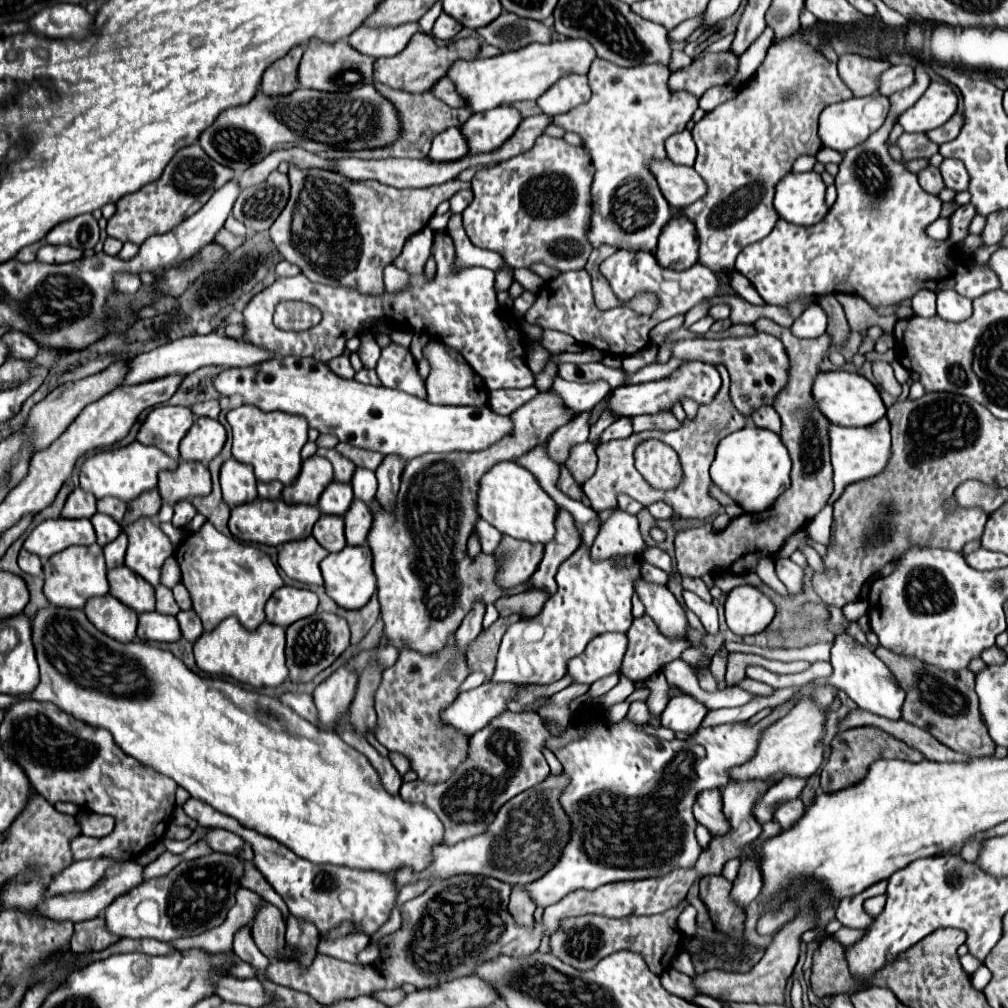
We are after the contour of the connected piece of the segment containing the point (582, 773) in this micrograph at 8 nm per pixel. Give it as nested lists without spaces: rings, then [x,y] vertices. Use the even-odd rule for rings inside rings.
[[[792,701],[776,707],[772,715],[764,717],[762,721],[748,725],[746,721],[738,723],[724,723],[716,727],[704,727],[700,733],[680,741],[662,741],[656,737],[646,735],[640,725],[622,721],[622,723],[610,723],[610,721],[598,721],[586,737],[562,747],[556,751],[558,761],[562,763],[564,771],[570,775],[568,791],[562,795],[562,803],[572,819],[572,839],[568,843],[568,849],[564,849],[564,855],[560,857],[560,863],[544,879],[538,879],[536,883],[528,883],[528,891],[532,899],[540,907],[548,907],[562,897],[566,897],[572,891],[578,889],[598,889],[606,883],[616,881],[636,881],[636,879],[654,879],[668,875],[670,871],[678,867],[694,867],[696,859],[702,853],[702,847],[696,841],[696,825],[692,805],[696,803],[696,797],[702,791],[708,789],[722,789],[730,775],[728,771],[734,767],[744,765],[756,755],[756,745],[764,729],[768,725],[782,719],[790,709],[794,707]]]

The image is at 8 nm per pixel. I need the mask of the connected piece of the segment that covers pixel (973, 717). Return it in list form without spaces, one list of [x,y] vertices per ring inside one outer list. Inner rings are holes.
[[[884,647],[876,649],[876,655],[890,667],[890,671],[894,673],[894,677],[898,679],[900,687],[906,691],[906,703],[902,709],[902,719],[930,731],[940,743],[944,743],[946,747],[966,753],[970,757],[988,757],[994,755],[994,743],[988,735],[988,729],[982,721],[982,713],[980,713],[980,703],[978,703],[978,695],[974,691],[974,673],[970,669],[960,671],[958,675],[954,671],[940,671],[938,667],[928,667],[928,663],[920,663],[918,659],[904,659],[904,655],[896,655]]]

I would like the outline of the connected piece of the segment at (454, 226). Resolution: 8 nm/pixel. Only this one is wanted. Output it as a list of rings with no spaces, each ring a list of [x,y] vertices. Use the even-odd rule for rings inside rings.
[[[460,215],[450,217],[448,233],[454,239],[454,247],[456,247],[456,257],[454,257],[454,267],[456,269],[486,267],[486,269],[492,269],[492,271],[500,271],[500,269],[506,267],[504,259],[500,255],[496,255],[494,251],[472,247],[472,243],[468,241],[468,235],[464,233]]]

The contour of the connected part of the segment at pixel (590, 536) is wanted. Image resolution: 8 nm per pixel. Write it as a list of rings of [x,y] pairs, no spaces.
[[[594,519],[594,521],[590,521],[590,523],[586,523],[582,527],[582,545],[584,547],[590,547],[592,545],[594,537],[598,535],[598,529],[600,529],[600,519]]]

